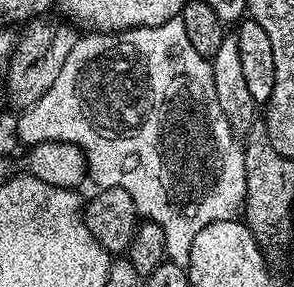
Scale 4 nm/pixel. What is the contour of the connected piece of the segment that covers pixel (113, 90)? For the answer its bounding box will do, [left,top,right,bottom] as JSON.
[17,17,246,268]

